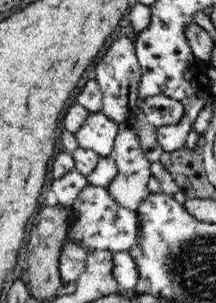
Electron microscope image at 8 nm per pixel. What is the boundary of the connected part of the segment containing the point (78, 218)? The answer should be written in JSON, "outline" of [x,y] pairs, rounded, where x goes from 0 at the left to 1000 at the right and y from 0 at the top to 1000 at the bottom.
{"outline":[[[417,607],[389,617],[361,653],[324,677],[310,736],[306,792],[361,795],[407,835],[440,832],[449,822],[509,825],[528,838],[579,832],[648,782],[648,726],[630,700],[583,690],[519,657],[495,620]]]}

